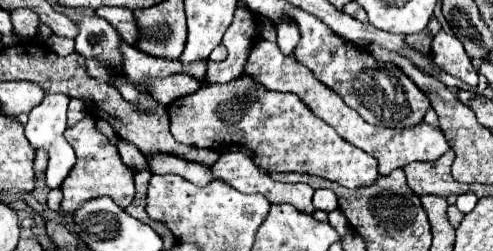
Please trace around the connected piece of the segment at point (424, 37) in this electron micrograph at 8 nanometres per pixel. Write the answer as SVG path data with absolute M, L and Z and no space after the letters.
M432 17L430 23L428 23L428 27L424 31L408 35L406 39L408 39L408 43L412 43L412 47L416 47L418 51L424 51L424 55L426 55L430 51L430 43L432 43L432 39L434 39L434 35L438 31L440 31L440 23L438 23L436 17Z

